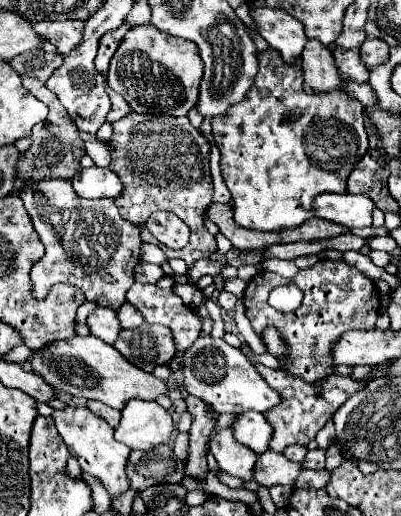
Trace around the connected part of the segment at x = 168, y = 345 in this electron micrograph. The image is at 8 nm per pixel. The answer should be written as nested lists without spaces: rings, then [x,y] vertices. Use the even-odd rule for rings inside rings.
[[[148,325],[146,329],[124,329],[114,347],[136,367],[154,371],[154,367],[176,357],[172,331],[164,325]]]

